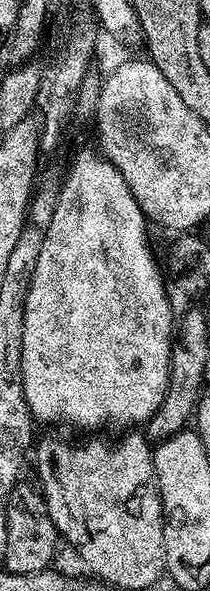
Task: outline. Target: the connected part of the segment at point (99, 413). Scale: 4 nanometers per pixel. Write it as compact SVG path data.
M94 146L83 147L79 156L71 163L63 185L58 186L56 207L53 219L45 233L44 244L37 258L37 267L33 269L32 285L28 300L25 301L24 345L21 354L21 371L24 377L25 399L35 421L43 423L69 423L73 427L103 427L106 423L116 423L119 427L127 427L130 423L146 424L147 420L157 413L161 401L165 401L165 389L169 385L169 361L171 360L171 340L177 322L176 312L171 312L171 299L157 271L151 247L147 244L147 227L149 220L137 205L129 185L125 185L125 177L117 173L117 169L102 154L97 153Z

